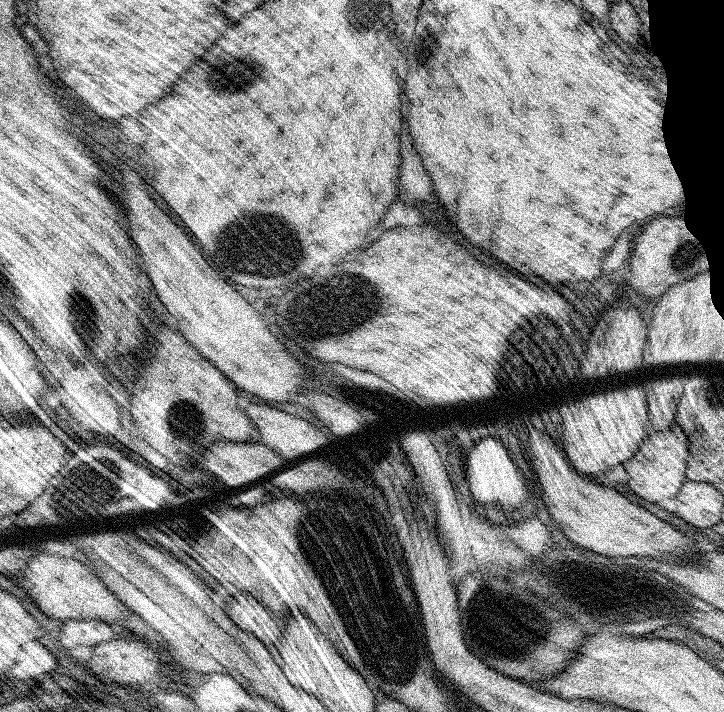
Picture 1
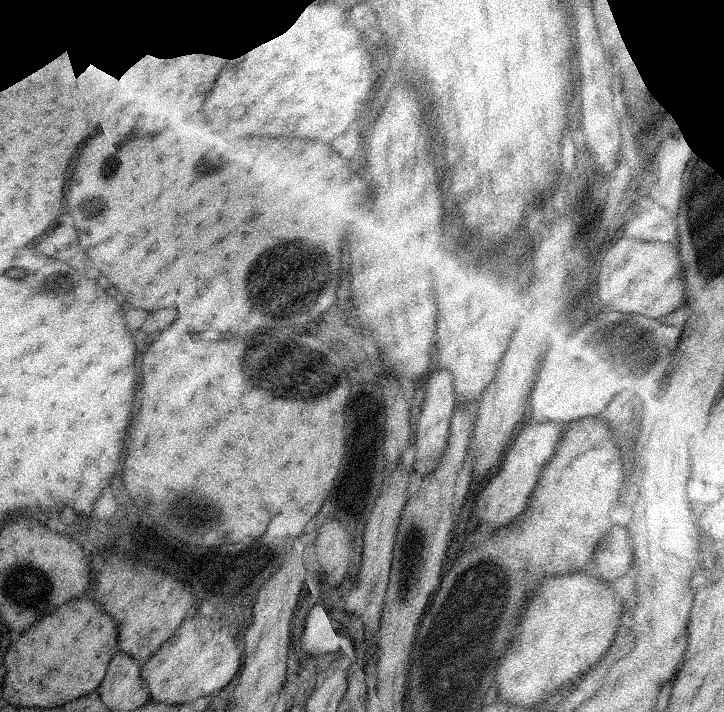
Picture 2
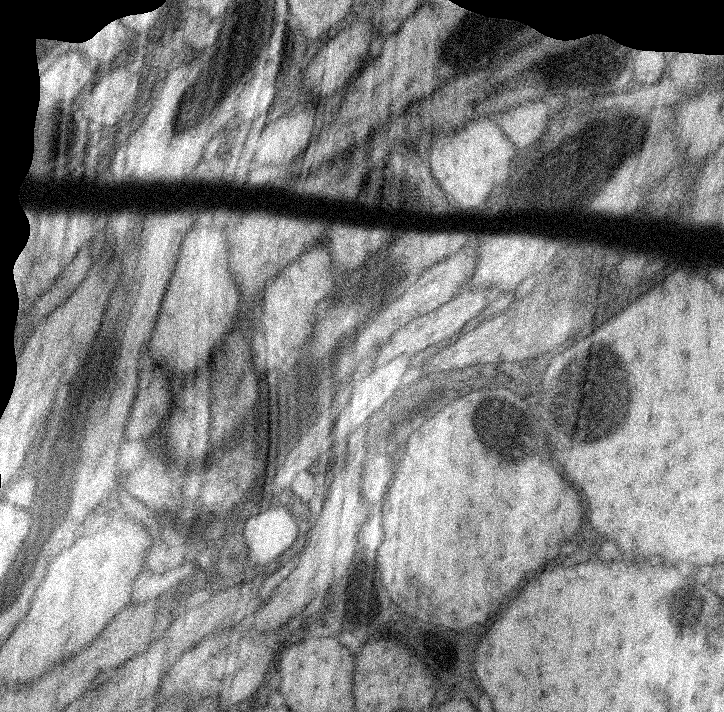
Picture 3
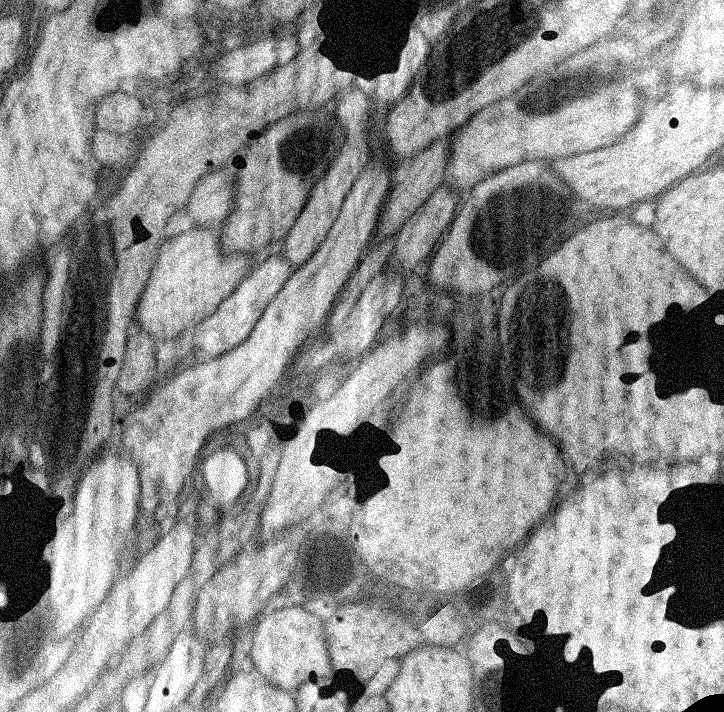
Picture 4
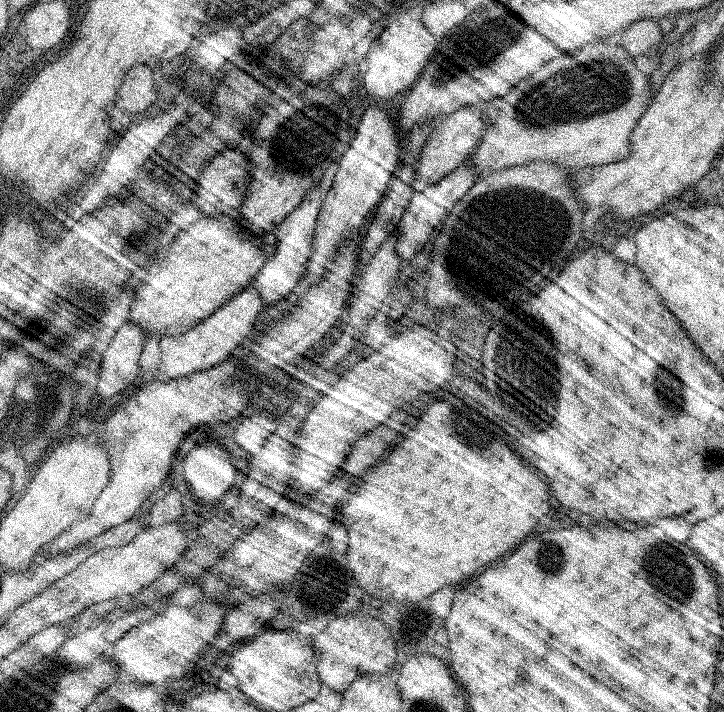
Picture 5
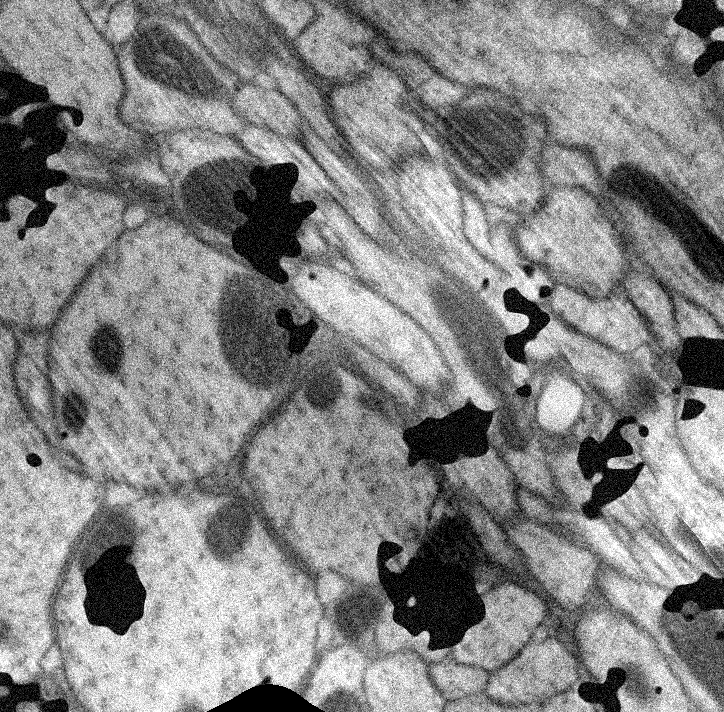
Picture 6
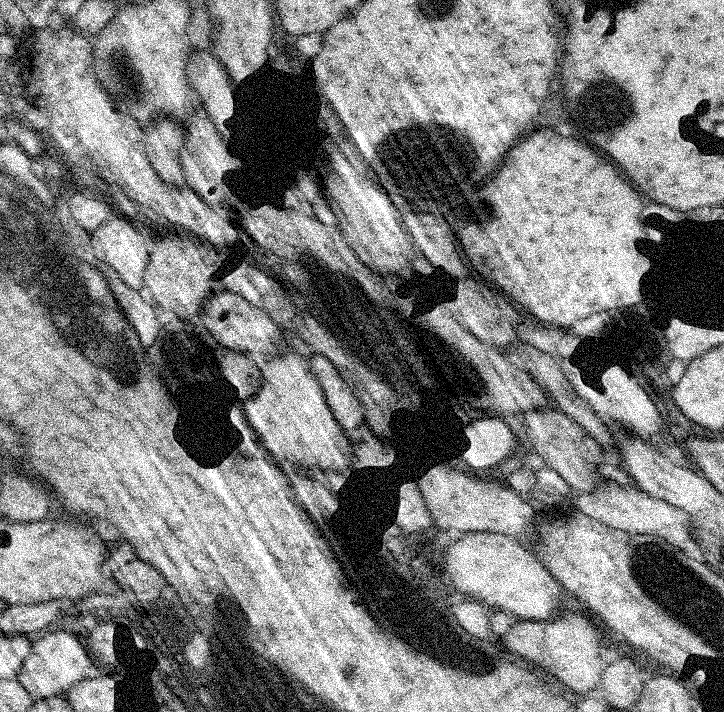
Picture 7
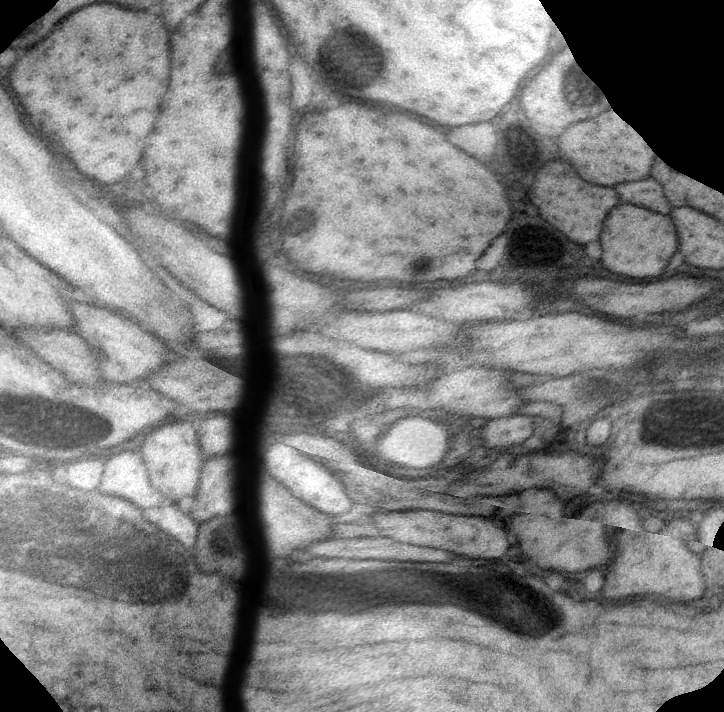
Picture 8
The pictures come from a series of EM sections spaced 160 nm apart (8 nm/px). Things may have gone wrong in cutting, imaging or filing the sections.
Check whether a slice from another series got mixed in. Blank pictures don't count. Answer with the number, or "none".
none

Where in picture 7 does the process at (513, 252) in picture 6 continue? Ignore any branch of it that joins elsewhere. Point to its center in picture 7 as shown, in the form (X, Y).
(347, 408)

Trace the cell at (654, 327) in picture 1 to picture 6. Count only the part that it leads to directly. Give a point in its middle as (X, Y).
(403, 706)

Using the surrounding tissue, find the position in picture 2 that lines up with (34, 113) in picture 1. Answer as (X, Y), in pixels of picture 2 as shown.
(415, 57)

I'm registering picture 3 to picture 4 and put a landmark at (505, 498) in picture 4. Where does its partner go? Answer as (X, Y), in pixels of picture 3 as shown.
(510, 536)

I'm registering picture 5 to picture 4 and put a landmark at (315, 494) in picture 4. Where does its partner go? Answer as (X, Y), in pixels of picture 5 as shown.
(310, 511)

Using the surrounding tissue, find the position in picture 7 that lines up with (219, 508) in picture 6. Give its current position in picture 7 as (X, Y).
(577, 97)

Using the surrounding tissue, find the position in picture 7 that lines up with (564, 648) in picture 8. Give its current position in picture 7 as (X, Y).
(410, 660)

